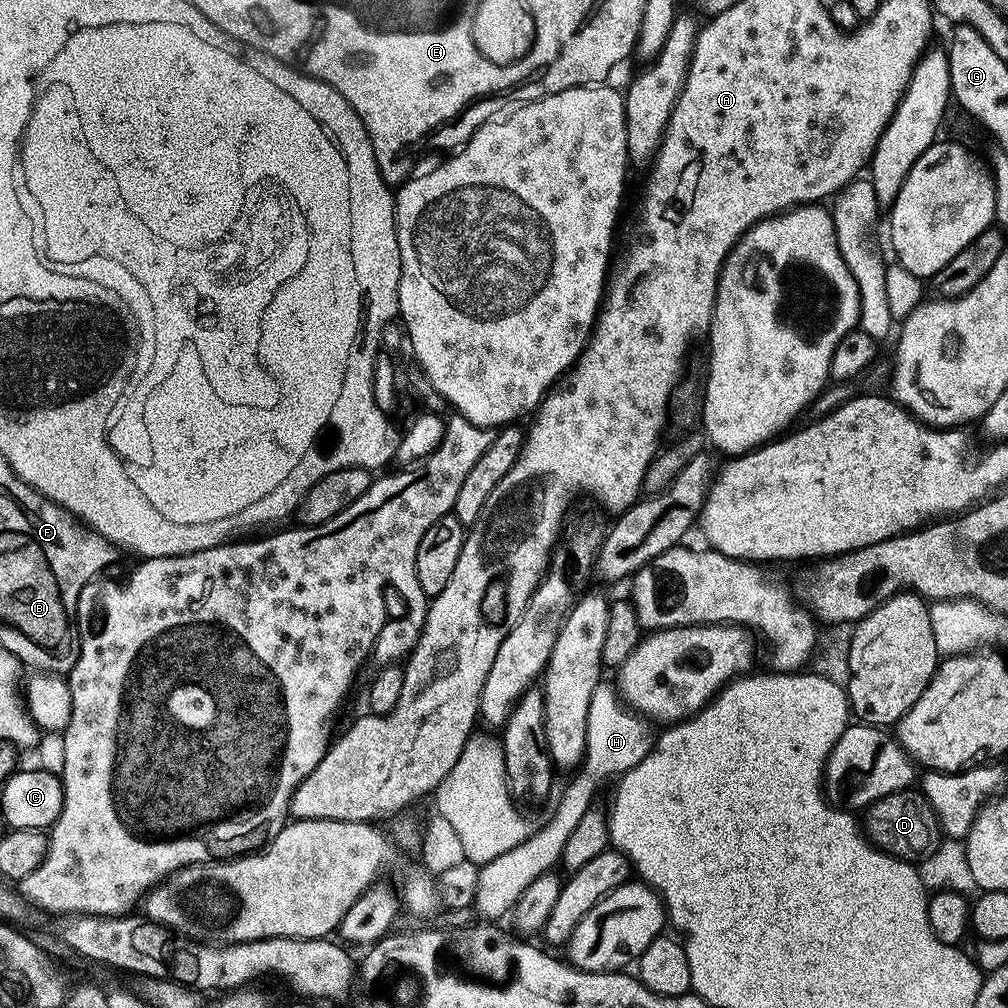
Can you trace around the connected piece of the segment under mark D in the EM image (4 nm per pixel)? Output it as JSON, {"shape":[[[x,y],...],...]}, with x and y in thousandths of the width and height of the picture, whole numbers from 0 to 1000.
{"shape":[[[908,781],[896,782],[894,786],[879,788],[879,792],[871,792],[866,798],[861,799],[856,810],[855,821],[862,834],[874,845],[882,845],[884,849],[889,849],[893,853],[917,854],[927,847],[934,837],[933,813],[927,808],[917,787]]]}

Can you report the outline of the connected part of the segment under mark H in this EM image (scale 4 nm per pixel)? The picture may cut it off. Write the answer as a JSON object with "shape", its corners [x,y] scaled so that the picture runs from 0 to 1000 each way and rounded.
{"shape":[[[597,675],[590,682],[589,688],[585,692],[584,707],[582,708],[581,720],[581,746],[574,762],[568,767],[568,774],[560,782],[560,795],[552,802],[552,807],[537,819],[527,826],[526,829],[514,839],[510,839],[508,843],[502,844],[497,850],[490,851],[485,857],[479,858],[475,862],[473,887],[470,896],[471,903],[477,905],[479,912],[484,915],[492,915],[500,909],[504,904],[511,902],[515,895],[515,891],[519,884],[532,871],[540,866],[547,866],[549,862],[557,856],[559,840],[562,839],[562,833],[565,831],[565,827],[569,824],[569,819],[577,813],[577,810],[581,808],[587,799],[590,797],[591,786],[599,774],[616,770],[623,766],[633,758],[644,746],[647,739],[647,727],[645,728],[642,720],[642,715],[635,711],[632,707],[627,706],[618,694],[615,692],[614,686],[611,681],[604,676]]]}

